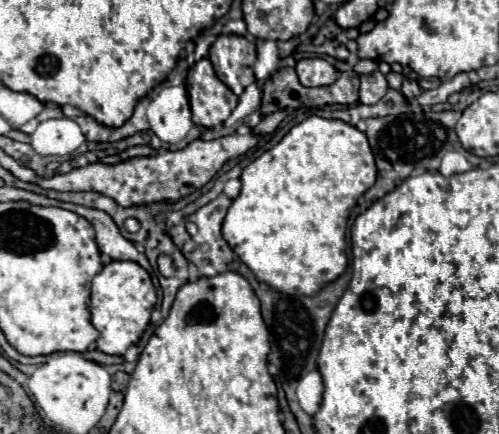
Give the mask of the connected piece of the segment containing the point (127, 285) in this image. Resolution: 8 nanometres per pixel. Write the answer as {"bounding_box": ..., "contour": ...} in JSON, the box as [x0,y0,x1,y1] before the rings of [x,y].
{"bounding_box":[92,260,156,354],"contour":[[[112,260],[92,280],[92,324],[100,332],[96,348],[104,354],[124,354],[128,346],[136,344],[150,322],[156,304],[156,290],[150,274],[136,262]]]}

